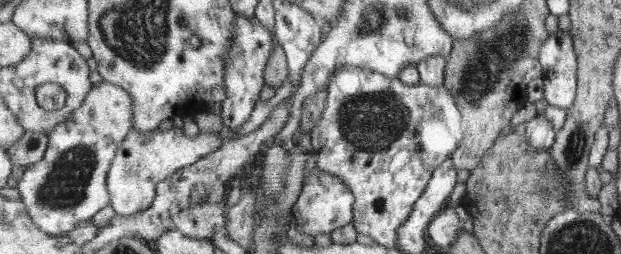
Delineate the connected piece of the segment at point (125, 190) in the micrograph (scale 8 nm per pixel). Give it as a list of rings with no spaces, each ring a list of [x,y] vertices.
[[[135,128],[119,146],[107,176],[108,190],[111,191],[110,205],[114,212],[122,216],[132,216],[151,208],[157,195],[159,182],[176,174],[186,166],[194,165],[207,154],[220,150],[225,139],[217,131],[200,132],[194,137],[186,136],[182,128],[170,130],[137,131]]]

